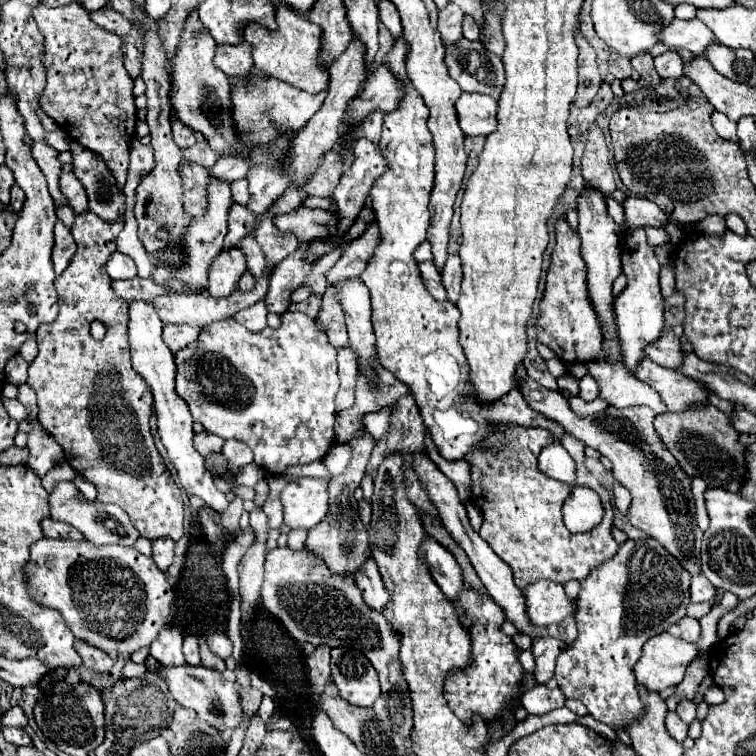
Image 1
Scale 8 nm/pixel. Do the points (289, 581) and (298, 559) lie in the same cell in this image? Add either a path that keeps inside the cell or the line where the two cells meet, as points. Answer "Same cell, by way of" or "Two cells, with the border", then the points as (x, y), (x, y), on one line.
Same cell, by way of (290, 569)

